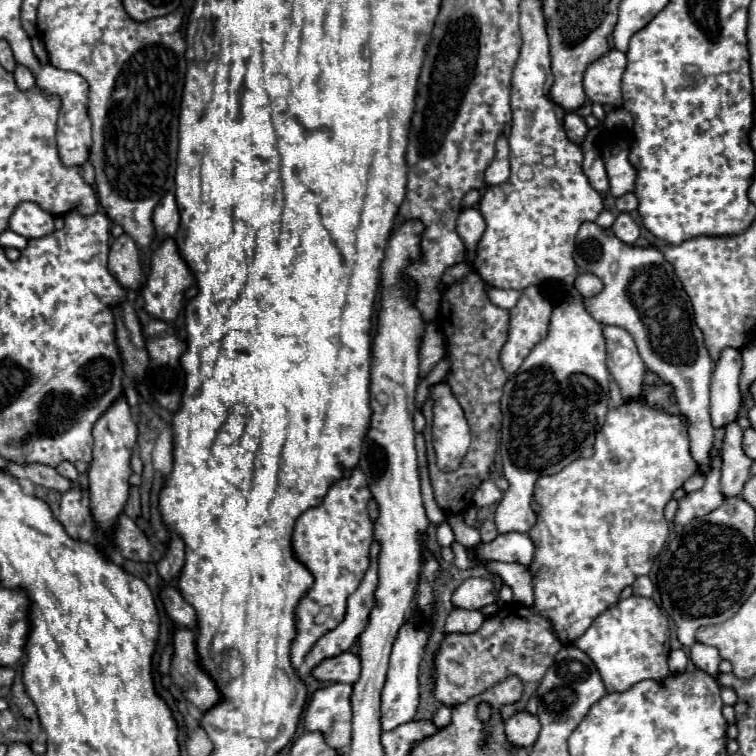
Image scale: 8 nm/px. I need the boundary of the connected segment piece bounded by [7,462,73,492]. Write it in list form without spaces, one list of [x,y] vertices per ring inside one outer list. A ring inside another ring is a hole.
[[[7,462],[7,472],[11,472],[15,478],[29,478],[33,484],[53,488],[59,492],[67,492],[73,482],[59,476],[55,468],[45,466],[45,464],[17,464],[17,462]]]

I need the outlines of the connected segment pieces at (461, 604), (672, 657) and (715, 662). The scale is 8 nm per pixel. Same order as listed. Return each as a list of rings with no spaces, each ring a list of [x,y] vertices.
[[[469,578],[453,592],[453,606],[463,610],[481,610],[487,604],[495,602],[495,586],[485,578]]]
[[[673,650],[671,654],[669,654],[669,670],[673,672],[673,674],[681,674],[685,668],[687,668],[687,654],[685,654],[685,650]]]
[[[696,642],[690,649],[689,657],[695,667],[703,670],[705,674],[709,674],[709,676],[717,676],[719,674],[721,656],[719,656],[719,652],[715,648]]]

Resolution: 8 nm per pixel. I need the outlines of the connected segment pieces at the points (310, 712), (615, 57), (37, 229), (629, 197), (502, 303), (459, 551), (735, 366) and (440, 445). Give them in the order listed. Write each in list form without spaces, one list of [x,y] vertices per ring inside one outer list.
[[[329,684],[313,694],[305,712],[305,730],[323,732],[339,752],[351,742],[351,692],[349,684]]]
[[[611,50],[611,54],[601,56],[593,64],[587,66],[583,74],[585,92],[589,92],[589,100],[597,104],[611,104],[613,108],[623,106],[621,96],[621,76],[625,72],[627,60],[619,50]]]
[[[23,202],[15,208],[15,212],[9,218],[9,228],[25,238],[43,238],[51,234],[53,228],[53,216],[43,212],[33,202]]]
[[[625,194],[625,196],[621,196],[621,198],[617,198],[617,210],[619,212],[633,212],[637,208],[637,198],[635,198],[635,194]]]
[[[487,286],[487,296],[489,300],[499,306],[499,308],[513,308],[519,300],[519,292],[517,290],[501,290],[501,288],[493,288],[493,286]]]
[[[453,542],[451,548],[455,552],[455,566],[457,568],[473,568],[475,566],[475,564],[471,564],[471,560],[467,560],[467,550],[459,542]]]
[[[725,348],[719,364],[715,364],[711,376],[711,422],[713,428],[725,428],[735,422],[741,412],[741,352],[735,348]]]
[[[443,382],[431,388],[431,398],[435,400],[433,446],[437,452],[437,466],[443,472],[453,472],[467,454],[471,442],[469,424],[455,396],[443,388]]]

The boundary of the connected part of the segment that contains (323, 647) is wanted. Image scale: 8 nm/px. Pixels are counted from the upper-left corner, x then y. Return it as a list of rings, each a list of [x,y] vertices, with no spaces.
[[[373,540],[371,552],[369,552],[369,558],[371,558],[369,570],[367,570],[365,578],[363,578],[363,582],[359,584],[359,588],[349,596],[349,602],[347,602],[347,616],[343,618],[343,622],[341,622],[335,630],[327,632],[327,636],[323,636],[323,640],[319,640],[319,644],[315,644],[315,648],[311,648],[311,652],[305,657],[305,663],[309,668],[314,668],[321,660],[325,660],[325,658],[333,658],[333,656],[339,656],[341,652],[347,652],[347,650],[357,642],[359,634],[367,628],[369,612],[371,612],[373,606],[375,606],[375,588],[377,588],[377,582],[379,582],[379,580],[377,580],[377,556],[379,556],[379,548],[381,548],[379,542]]]

